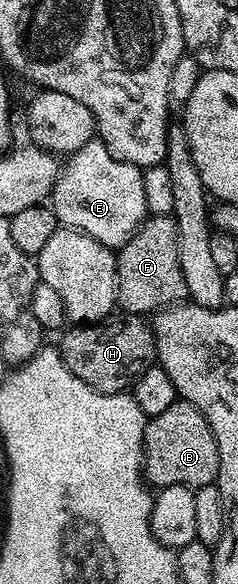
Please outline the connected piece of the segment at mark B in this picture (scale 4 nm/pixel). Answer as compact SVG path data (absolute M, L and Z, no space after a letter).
M178 398L177 402L171 405L171 409L152 416L146 422L143 449L143 475L154 488L183 485L196 489L217 481L219 449L211 433L211 425L207 417L203 417L199 409L195 409L195 405L183 398Z

